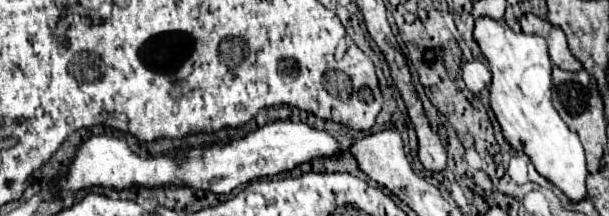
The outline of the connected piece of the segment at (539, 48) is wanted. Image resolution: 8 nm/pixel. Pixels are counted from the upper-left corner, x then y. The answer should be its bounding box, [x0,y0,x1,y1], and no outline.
[473,16,587,200]

